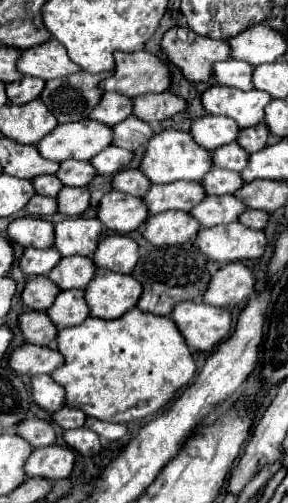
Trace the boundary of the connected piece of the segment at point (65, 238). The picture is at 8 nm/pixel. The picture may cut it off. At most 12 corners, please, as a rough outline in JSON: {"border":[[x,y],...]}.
{"border":[[93,218],[55,224],[53,246],[63,256],[91,256],[103,234]]}

